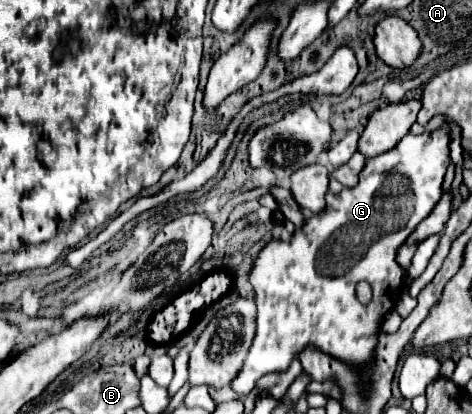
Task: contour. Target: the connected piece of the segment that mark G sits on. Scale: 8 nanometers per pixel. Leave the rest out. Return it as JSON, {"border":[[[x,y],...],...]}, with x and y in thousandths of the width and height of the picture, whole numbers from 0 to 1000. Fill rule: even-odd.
{"border":[[[932,309],[898,324],[860,324],[831,362],[797,382],[780,382],[763,435],[750,454],[729,454],[703,483],[703,464],[691,469],[691,507],[648,529],[614,580],[572,580],[542,618],[530,652],[530,686],[542,710],[547,739],[547,797],[521,874],[496,913],[492,937],[508,952],[525,952],[547,913],[610,894],[614,874],[631,855],[661,836],[737,884],[763,903],[780,903],[792,884],[792,855],[801,831],[805,783],[818,758],[835,744],[835,715],[852,696],[860,671],[860,647],[839,633],[841,604],[864,570],[881,556],[886,536],[911,517],[936,473],[941,420],[953,401],[953,319]],[[775,676],[788,691],[792,720],[780,739],[763,734],[754,720],[754,686]]]}

